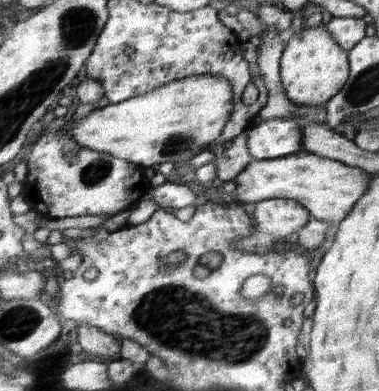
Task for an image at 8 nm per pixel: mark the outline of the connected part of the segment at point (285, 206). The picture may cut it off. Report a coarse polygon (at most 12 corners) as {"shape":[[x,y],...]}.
{"shape":[[268,199],[254,209],[256,227],[237,249],[268,254],[276,241],[308,224],[294,199]]}

